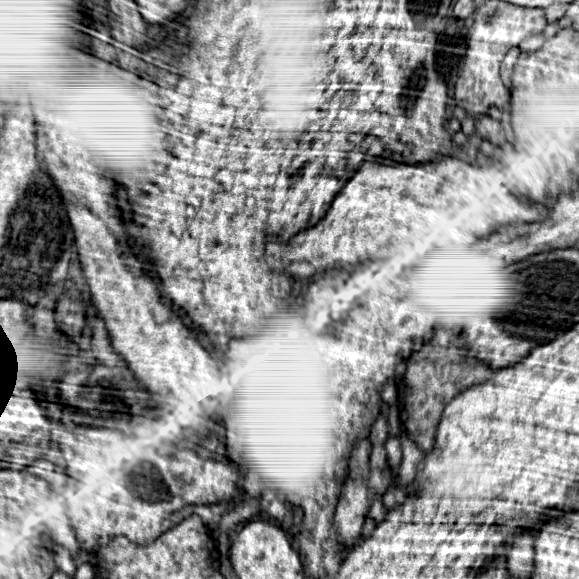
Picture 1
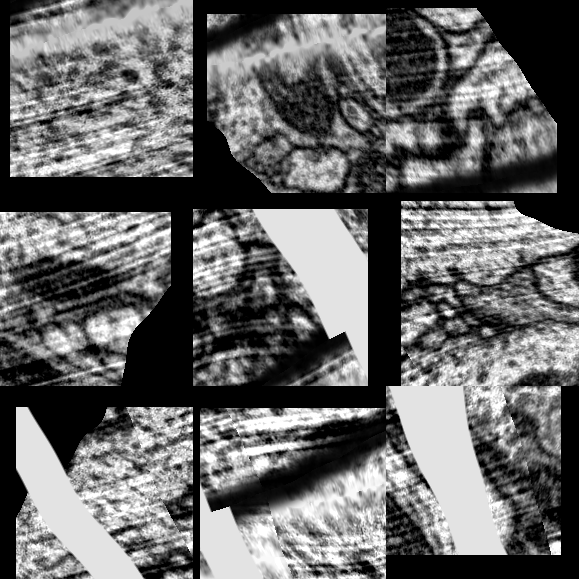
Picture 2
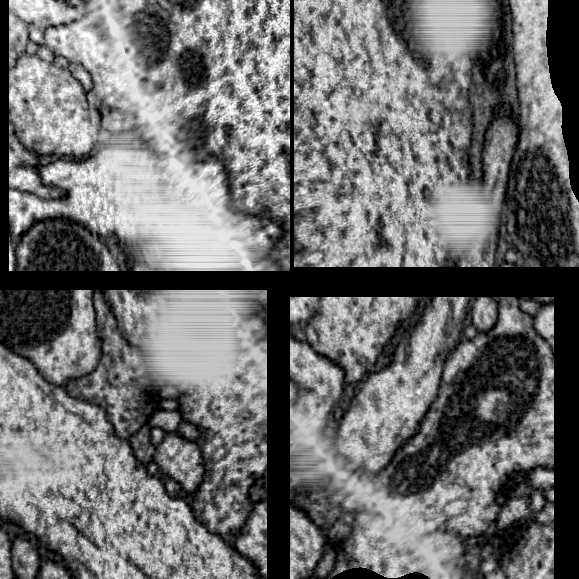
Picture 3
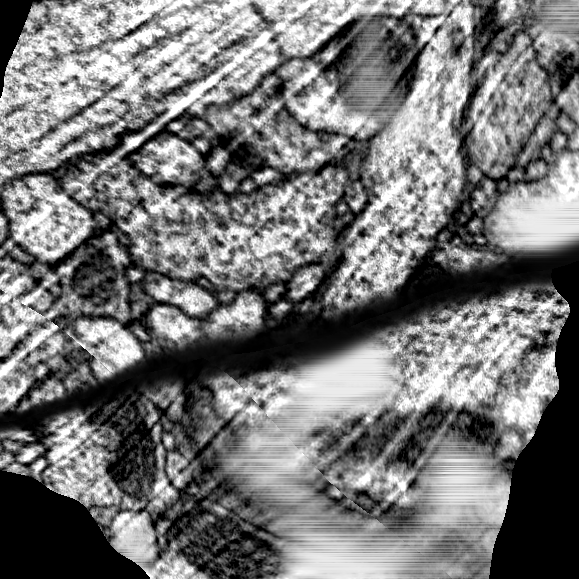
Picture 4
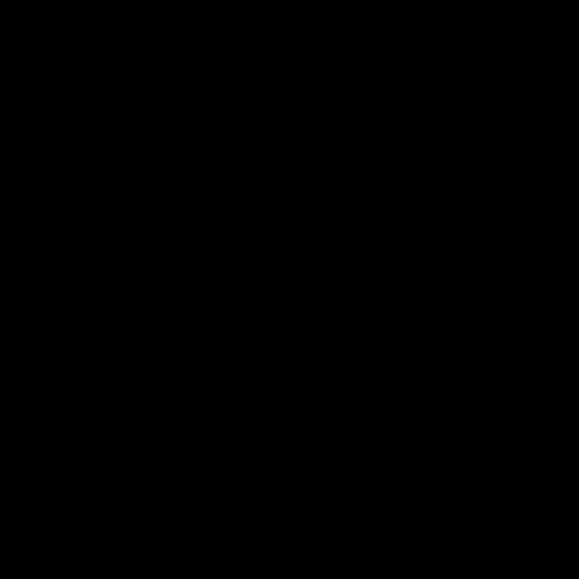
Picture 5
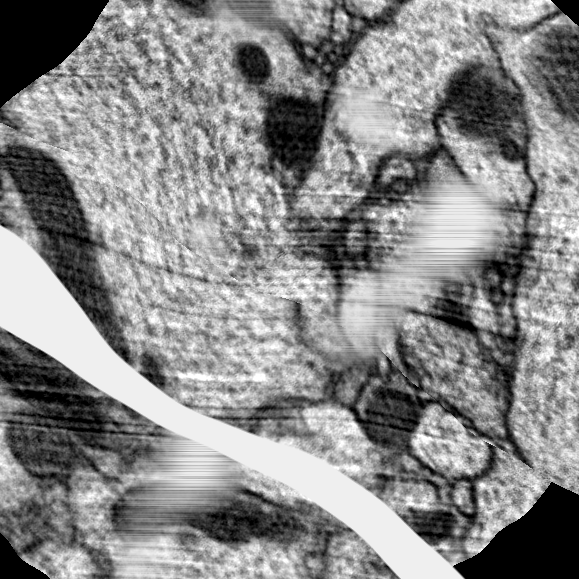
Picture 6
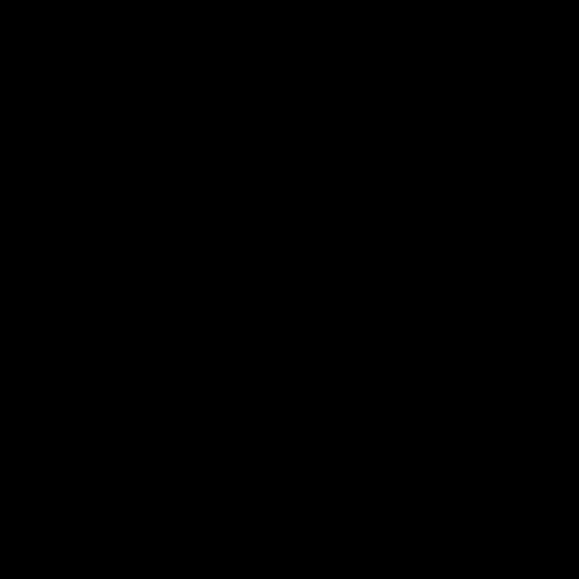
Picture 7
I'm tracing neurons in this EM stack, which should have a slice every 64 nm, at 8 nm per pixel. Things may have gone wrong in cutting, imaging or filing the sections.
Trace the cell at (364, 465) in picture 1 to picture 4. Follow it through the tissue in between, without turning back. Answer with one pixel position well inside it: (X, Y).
(205, 184)

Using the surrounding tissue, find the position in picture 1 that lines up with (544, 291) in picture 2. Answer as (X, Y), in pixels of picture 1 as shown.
(467, 352)

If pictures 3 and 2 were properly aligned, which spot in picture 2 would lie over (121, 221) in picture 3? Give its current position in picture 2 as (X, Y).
(418, 164)

